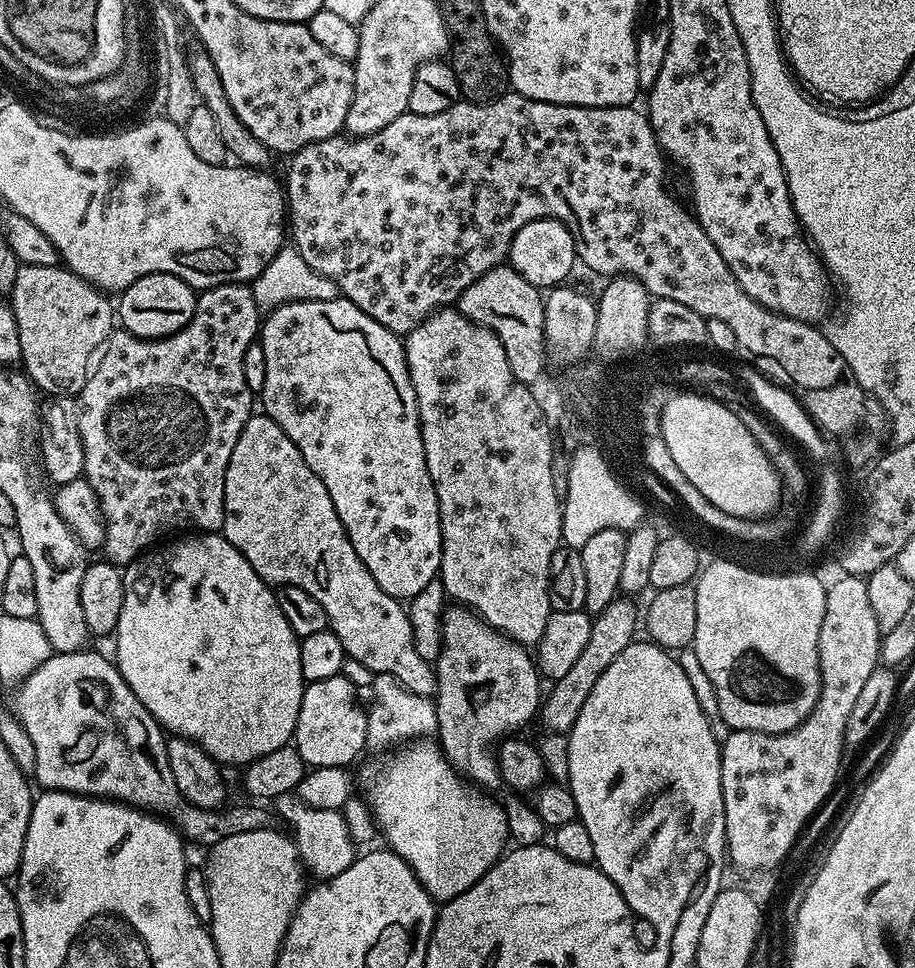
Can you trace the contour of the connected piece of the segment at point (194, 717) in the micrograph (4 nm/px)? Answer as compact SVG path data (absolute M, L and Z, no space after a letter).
M206 532L185 536L188 536L185 540L176 540L173 544L161 543L145 551L123 569L124 597L121 616L118 618L114 633L116 639L114 663L124 681L130 686L130 690L134 690L138 702L146 706L146 710L156 719L165 733L181 736L184 740L193 740L221 765L247 766L266 754L274 754L274 750L289 747L290 741L295 737L298 710L302 706L302 694L306 687L306 682L302 678L300 640L294 634L294 630L290 630L290 622L286 622L286 617L282 615L275 591L256 573L254 566L250 566L250 562L242 558L240 551L223 534Z

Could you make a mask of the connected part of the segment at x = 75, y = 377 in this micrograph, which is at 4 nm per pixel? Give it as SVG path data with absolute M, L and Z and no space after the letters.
M19 265L10 303L22 342L23 371L41 393L79 397L94 357L114 331L114 304L108 300L69 268Z

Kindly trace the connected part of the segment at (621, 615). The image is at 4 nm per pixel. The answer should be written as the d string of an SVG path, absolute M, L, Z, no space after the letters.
M617 598L610 602L610 606L606 606L606 610L595 613L590 639L582 650L582 658L574 662L573 668L564 677L555 680L549 692L547 689L538 713L538 724L540 720L546 731L566 734L572 729L586 703L586 694L590 694L590 690L594 690L594 682L602 678L602 670L606 670L606 666L610 666L610 662L614 662L614 658L618 658L618 654L622 654L622 650L626 650L626 646L637 639L636 608L628 600L631 599Z

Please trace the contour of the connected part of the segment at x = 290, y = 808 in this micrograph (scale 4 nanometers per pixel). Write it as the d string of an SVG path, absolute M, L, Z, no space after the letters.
M295 791L276 795L272 801L272 810L277 817L282 816L293 826L292 834L300 860L303 861L305 869L316 876L315 879L337 877L355 860L356 850L341 811L316 810L305 804Z

